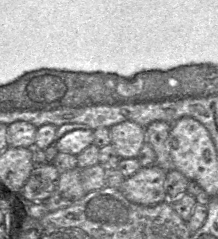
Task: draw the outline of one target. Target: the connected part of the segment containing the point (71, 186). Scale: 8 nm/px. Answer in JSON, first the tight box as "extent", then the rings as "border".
{"extent":[45,169,86,212],"border":[[[81,169],[62,172],[57,187],[50,198],[45,200],[49,212],[69,207],[86,195],[82,185]]]}

